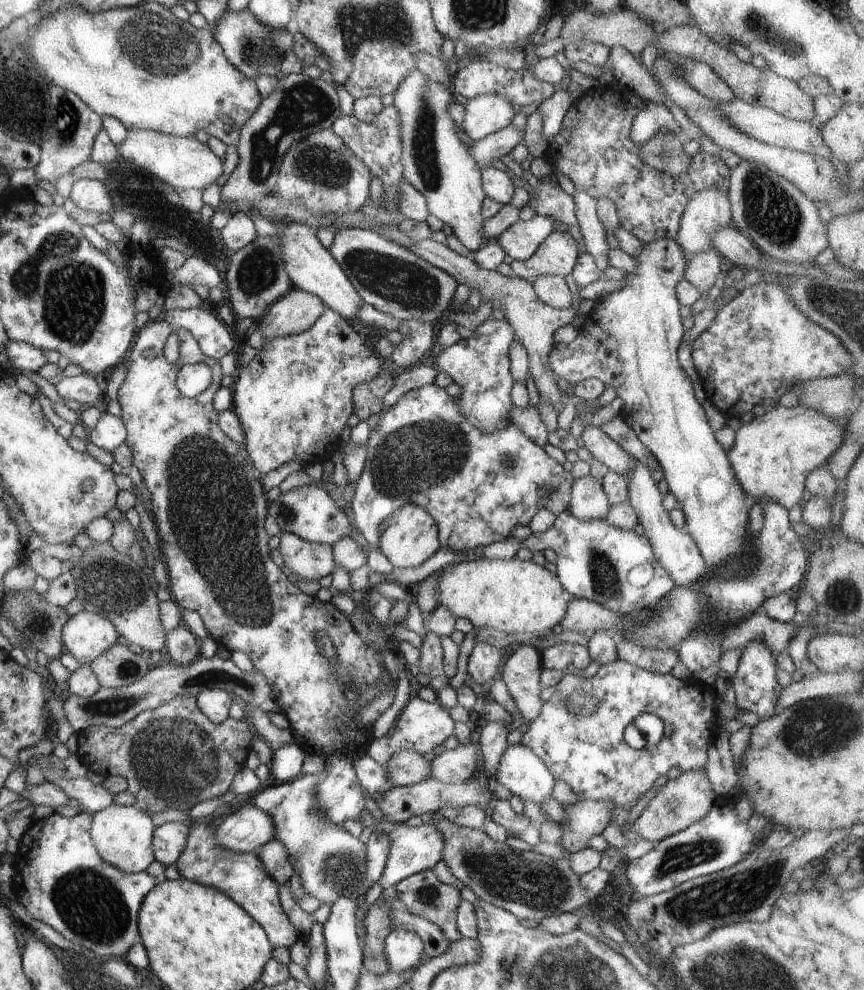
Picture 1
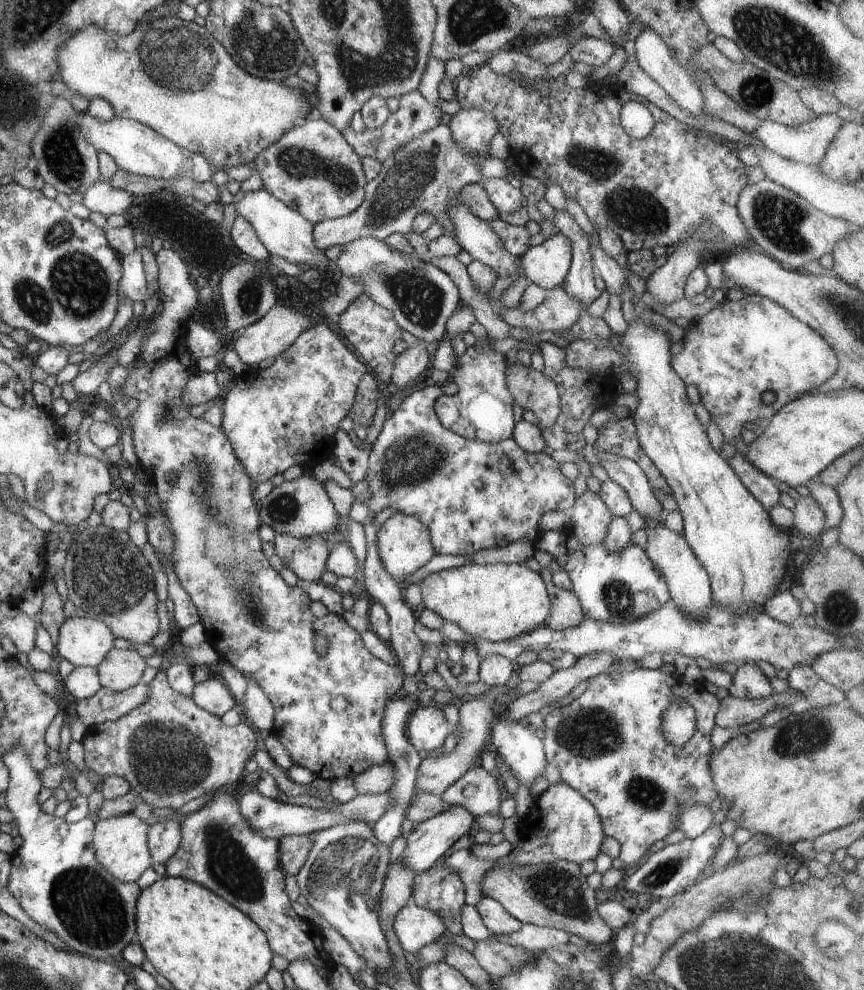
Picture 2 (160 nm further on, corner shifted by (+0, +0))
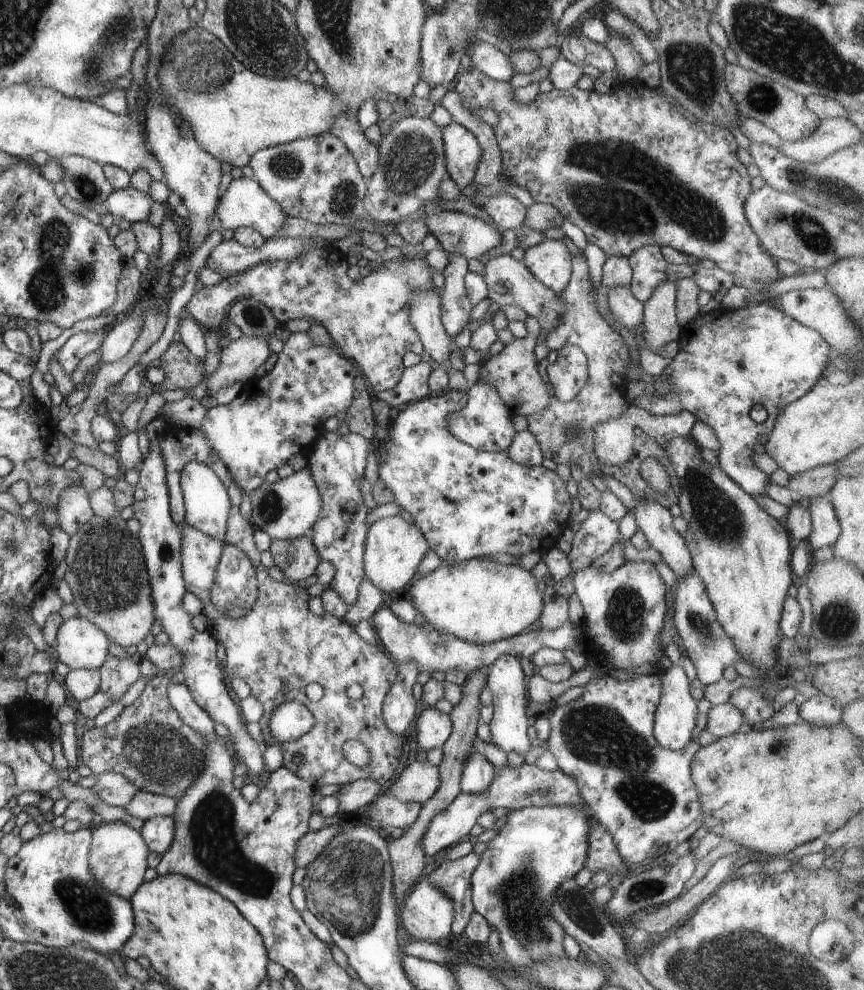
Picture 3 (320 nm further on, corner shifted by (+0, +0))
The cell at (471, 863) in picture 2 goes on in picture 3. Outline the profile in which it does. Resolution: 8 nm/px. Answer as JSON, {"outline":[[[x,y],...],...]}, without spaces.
{"outline":[[[586,806],[582,807],[526,807],[512,811],[508,815],[505,826],[502,826],[499,832],[488,842],[486,850],[479,856],[479,863],[476,870],[473,870],[471,876],[471,899],[475,908],[475,912],[481,914],[491,926],[493,930],[499,934],[499,941],[502,946],[502,954],[508,965],[511,967],[522,967],[525,965],[529,967],[533,962],[542,961],[543,959],[561,959],[566,956],[565,948],[563,947],[563,938],[565,937],[565,930],[563,926],[552,916],[549,915],[549,910],[553,904],[553,899],[557,895],[557,892],[561,886],[570,879],[574,879],[574,876],[584,868],[588,850],[588,833],[591,829],[590,813]]]}

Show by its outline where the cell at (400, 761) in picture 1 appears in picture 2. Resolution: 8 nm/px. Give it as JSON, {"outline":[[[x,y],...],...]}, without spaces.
{"outline":[[[391,761],[365,770],[353,778],[354,788],[360,795],[384,794],[394,784],[394,768]]]}

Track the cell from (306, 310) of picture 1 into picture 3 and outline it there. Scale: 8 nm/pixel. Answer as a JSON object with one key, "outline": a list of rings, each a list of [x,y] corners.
{"outline":[[[243,334],[237,340],[230,340],[221,350],[218,368],[207,377],[207,401],[210,402],[221,388],[235,382],[245,384],[255,377],[256,369],[270,356],[268,339]]]}

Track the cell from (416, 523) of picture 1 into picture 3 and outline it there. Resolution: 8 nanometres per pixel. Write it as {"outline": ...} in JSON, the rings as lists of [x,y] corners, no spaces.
{"outline":[[[396,515],[384,517],[374,521],[369,528],[363,554],[363,569],[365,577],[389,597],[404,594],[408,583],[410,584],[418,575],[420,562],[431,550],[427,538],[414,524],[407,521],[405,516]]]}

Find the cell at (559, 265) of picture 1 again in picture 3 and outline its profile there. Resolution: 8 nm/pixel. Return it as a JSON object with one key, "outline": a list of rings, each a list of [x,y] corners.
{"outline":[[[546,239],[526,249],[522,261],[544,286],[560,294],[570,282],[572,259],[563,241]]]}

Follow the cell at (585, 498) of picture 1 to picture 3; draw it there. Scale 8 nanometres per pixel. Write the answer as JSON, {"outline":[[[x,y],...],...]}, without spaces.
{"outline":[[[600,509],[589,513],[588,518],[579,524],[580,528],[574,531],[572,548],[567,554],[574,572],[590,566],[622,540],[616,521],[610,520]]]}

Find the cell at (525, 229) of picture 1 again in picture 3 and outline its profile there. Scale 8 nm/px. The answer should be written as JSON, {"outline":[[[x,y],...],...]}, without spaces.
{"outline":[[[438,211],[428,214],[427,229],[446,252],[458,253],[467,261],[471,258],[478,259],[491,248],[501,245],[502,240],[502,232],[498,233],[494,228],[488,226],[483,219],[460,211]]]}

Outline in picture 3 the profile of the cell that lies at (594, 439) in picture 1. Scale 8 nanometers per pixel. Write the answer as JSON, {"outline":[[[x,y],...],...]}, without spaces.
{"outline":[[[636,501],[634,514],[637,527],[644,532],[649,546],[663,557],[663,561],[679,579],[693,570],[691,552],[683,535],[673,525],[669,509],[650,501]]]}

